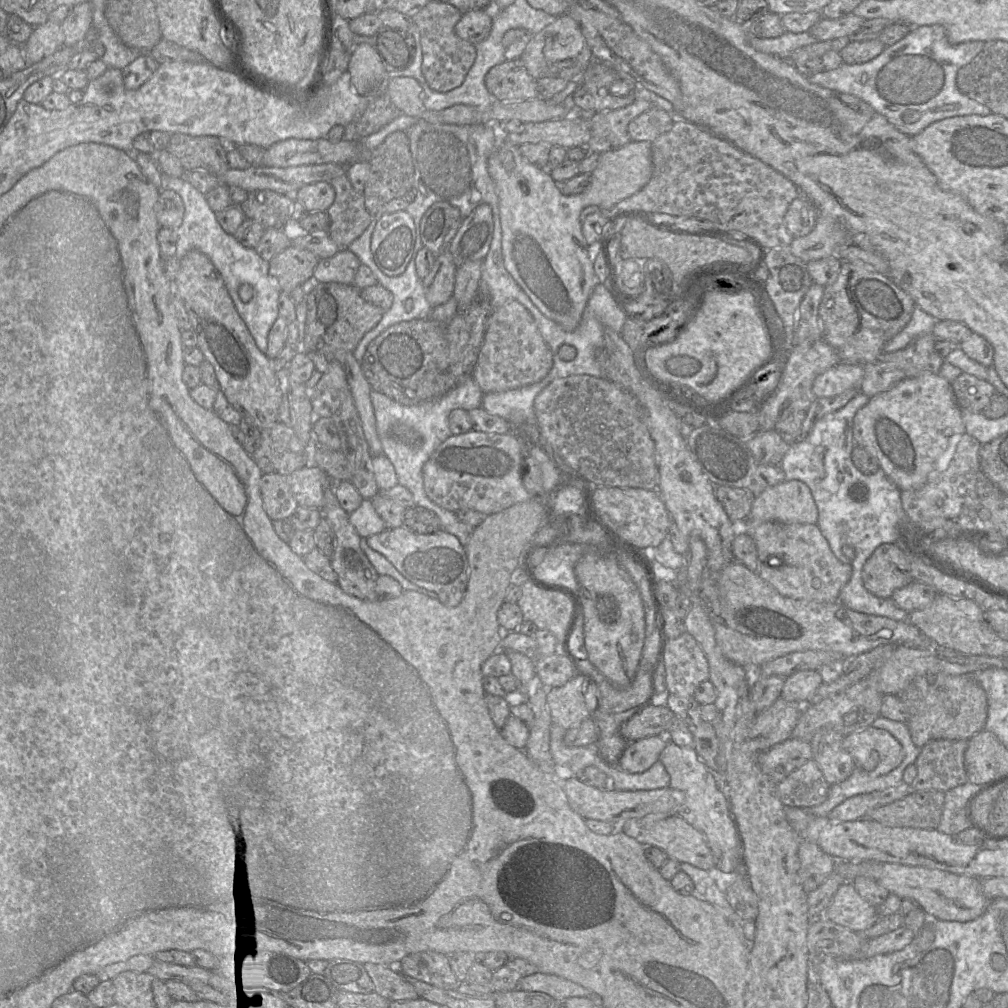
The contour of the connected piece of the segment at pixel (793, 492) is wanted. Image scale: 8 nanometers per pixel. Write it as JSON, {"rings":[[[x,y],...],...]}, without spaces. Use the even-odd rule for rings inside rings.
{"rings":[[[798,480],[783,481],[755,496],[749,523],[777,521],[816,524],[818,510],[809,487]]]}

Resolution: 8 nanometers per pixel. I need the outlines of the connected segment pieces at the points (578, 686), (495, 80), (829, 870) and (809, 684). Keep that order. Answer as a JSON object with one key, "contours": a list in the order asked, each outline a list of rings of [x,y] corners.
{"contours":[[[[575,675],[565,685],[549,688],[547,703],[552,724],[568,730],[591,717],[586,703],[586,693],[590,686],[584,677]]],[[[520,58],[505,60],[491,68],[485,77],[485,85],[488,91],[500,102],[539,98],[536,80],[528,73],[524,62]]],[[[800,840],[798,847],[799,877],[803,890],[809,894],[816,890],[833,873],[836,860],[818,845]]],[[[816,670],[797,672],[785,678],[780,697],[789,702],[808,704],[822,682]]]]}

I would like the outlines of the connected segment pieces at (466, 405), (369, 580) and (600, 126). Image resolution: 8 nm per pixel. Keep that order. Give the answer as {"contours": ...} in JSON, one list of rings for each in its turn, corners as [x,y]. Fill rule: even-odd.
{"contours":[[[[470,375],[460,379],[444,395],[411,406],[398,403],[373,389],[370,393],[383,453],[393,464],[398,483],[413,494],[416,506],[433,511],[440,518],[444,531],[455,535],[464,547],[469,542],[474,529],[461,522],[454,512],[442,508],[430,500],[424,488],[423,467],[436,448],[452,435],[449,428],[449,415],[452,410],[470,411],[479,408],[482,406],[483,396],[484,392]]],[[[334,484],[326,489],[321,510],[323,517],[331,524],[336,536],[336,549],[331,557],[331,564],[338,575],[338,585],[345,593],[359,599],[377,600],[376,582],[379,574],[362,550],[361,537],[350,522],[349,514],[340,506],[334,492]]],[[[638,97],[623,108],[587,116],[591,133],[587,148],[601,154],[626,145],[631,141],[627,132],[628,124],[651,107],[652,104],[645,97]]]]}

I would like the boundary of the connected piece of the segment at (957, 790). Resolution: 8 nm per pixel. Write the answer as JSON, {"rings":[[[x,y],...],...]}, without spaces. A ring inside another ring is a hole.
{"rings":[[[967,782],[945,792],[944,809],[938,830],[956,836],[970,828],[971,824],[966,815],[966,805],[969,798],[982,787],[983,785]]]}

